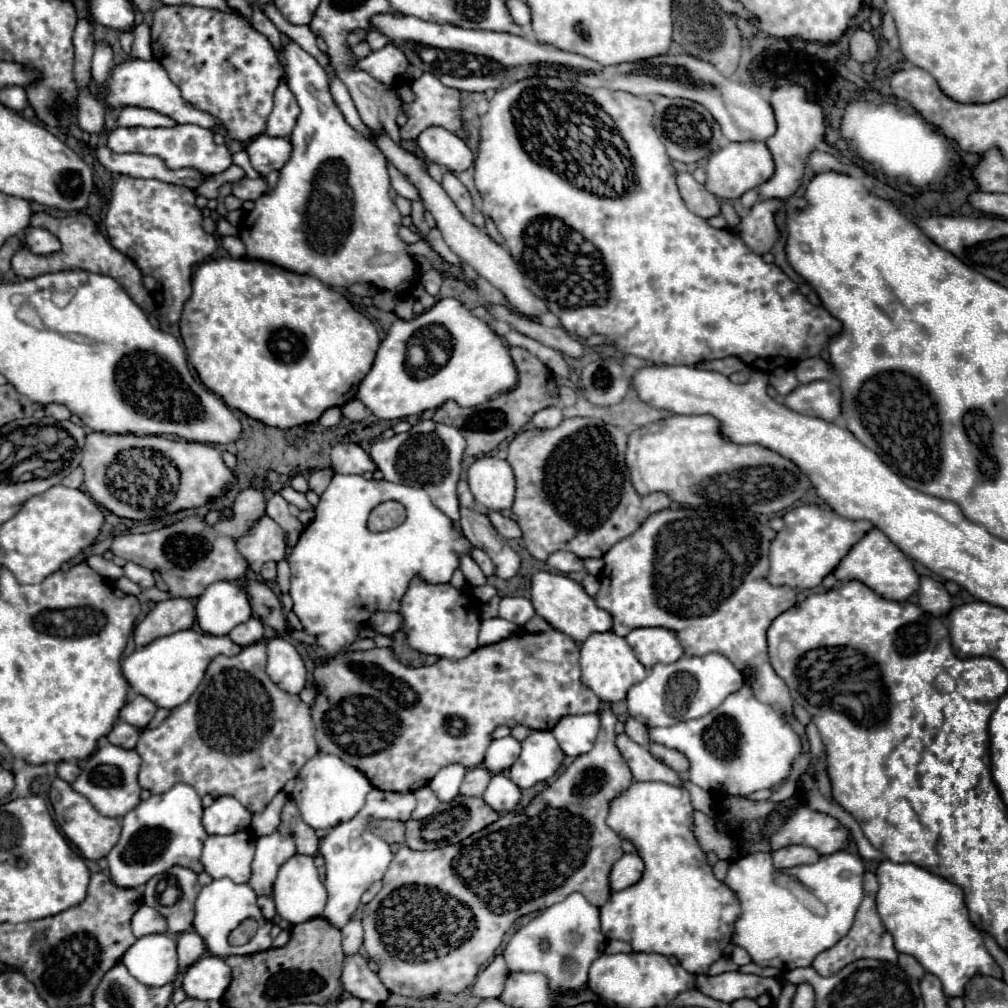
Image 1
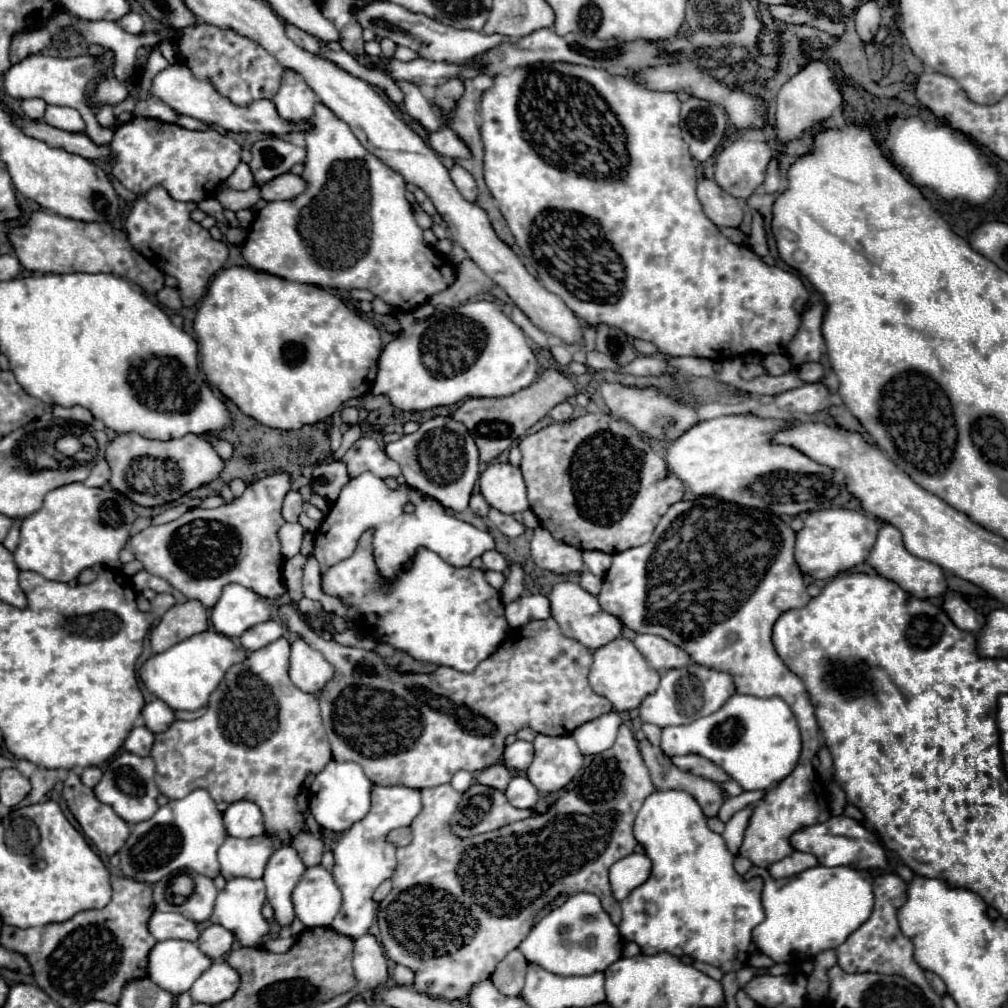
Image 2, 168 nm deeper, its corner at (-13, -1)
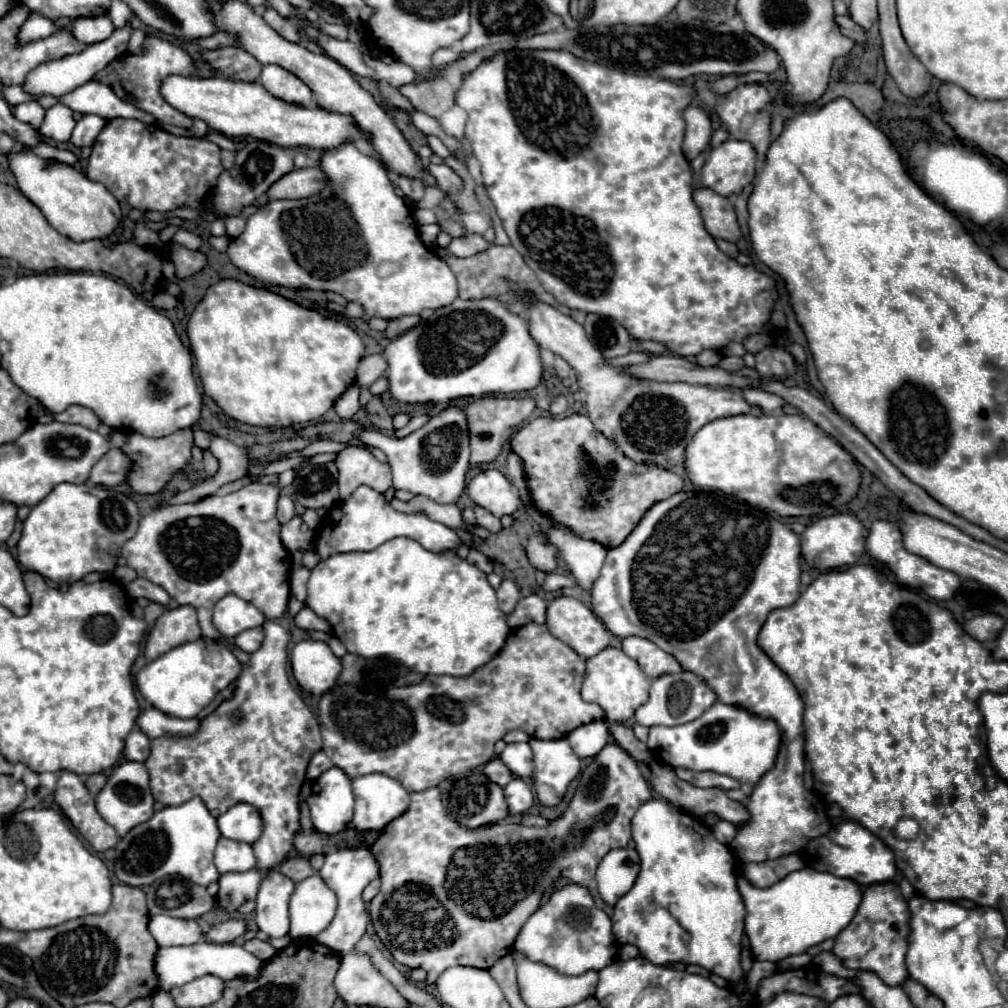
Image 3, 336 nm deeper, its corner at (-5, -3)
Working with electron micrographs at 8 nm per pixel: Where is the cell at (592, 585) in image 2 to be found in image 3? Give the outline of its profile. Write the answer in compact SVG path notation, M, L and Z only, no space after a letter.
M550 572L550 574L546 576L544 584L542 584L542 590L546 590L546 592L556 592L556 590L562 590L562 588L574 586L574 584L576 584L576 582L574 582L572 576L562 576L562 574Z

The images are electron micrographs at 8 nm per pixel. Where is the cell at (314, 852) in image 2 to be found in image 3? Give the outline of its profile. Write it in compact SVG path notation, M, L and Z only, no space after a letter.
M290 856L288 860L284 860L282 864L280 864L280 872L286 876L286 878L290 878L292 882L302 882L304 878L310 878L310 876L314 876L316 874L316 870L310 866L310 862L308 862L308 858L304 858L304 856Z

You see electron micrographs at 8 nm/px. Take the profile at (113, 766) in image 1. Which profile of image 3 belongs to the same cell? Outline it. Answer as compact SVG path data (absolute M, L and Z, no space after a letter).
M122 762L118 764L106 782L106 788L102 788L102 792L96 796L96 808L98 814L116 828L118 836L126 836L126 832L130 832L130 828L150 820L150 816L154 814L154 798L150 794L148 788L148 772L146 766L142 762Z

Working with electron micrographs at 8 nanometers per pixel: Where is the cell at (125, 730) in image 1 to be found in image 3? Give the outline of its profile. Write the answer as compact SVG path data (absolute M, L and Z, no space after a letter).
M138 728L130 732L130 736L126 738L126 748L124 748L124 756L128 760L136 760L136 762L144 762L150 756L150 738L140 732Z

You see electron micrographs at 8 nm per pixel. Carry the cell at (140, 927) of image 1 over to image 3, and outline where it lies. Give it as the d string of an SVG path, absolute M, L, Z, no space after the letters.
M152 916L150 934L158 940L158 946L190 946L202 940L202 928L196 920L172 916Z

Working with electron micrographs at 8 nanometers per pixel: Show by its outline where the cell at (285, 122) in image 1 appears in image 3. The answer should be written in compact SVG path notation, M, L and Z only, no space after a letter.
M266 64L260 74L260 84L268 92L274 92L274 96L282 96L282 100L290 100L292 104L314 106L312 90L298 76L284 70L282 66Z

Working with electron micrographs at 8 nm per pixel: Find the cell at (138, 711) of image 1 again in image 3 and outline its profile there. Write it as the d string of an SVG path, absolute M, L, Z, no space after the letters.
M148 708L138 716L136 724L152 740L152 738L160 738L160 736L190 736L198 730L200 720L198 718L182 720L182 718L168 716L156 708Z

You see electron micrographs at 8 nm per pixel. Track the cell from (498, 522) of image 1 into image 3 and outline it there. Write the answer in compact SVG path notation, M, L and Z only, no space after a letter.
M474 506L474 514L476 514L476 524L482 526L482 528L488 528L490 532L500 532L502 526L500 526L500 518L496 518L494 514L490 514L488 510L480 508L480 506Z

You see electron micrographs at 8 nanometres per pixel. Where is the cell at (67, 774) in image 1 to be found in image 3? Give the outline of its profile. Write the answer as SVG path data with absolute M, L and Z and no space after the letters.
M106 774L86 776L86 778L84 778L84 784L86 784L86 788L88 788L92 794L98 794L98 792L104 788L104 784L106 784Z

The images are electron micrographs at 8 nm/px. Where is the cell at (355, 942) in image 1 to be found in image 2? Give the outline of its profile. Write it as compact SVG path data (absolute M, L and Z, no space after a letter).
M364 934L354 940L354 974L364 998L370 998L378 986L386 984L386 956L372 934Z

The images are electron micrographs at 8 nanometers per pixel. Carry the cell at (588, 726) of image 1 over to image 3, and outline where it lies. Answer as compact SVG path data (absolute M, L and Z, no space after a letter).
M594 720L590 724L584 724L576 730L572 730L566 740L570 742L572 750L580 756L580 758L588 758L588 756L596 756L608 742L608 730L604 726L602 720Z

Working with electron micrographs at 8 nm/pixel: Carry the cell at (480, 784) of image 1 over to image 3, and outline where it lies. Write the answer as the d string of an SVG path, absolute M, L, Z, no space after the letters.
M492 758L492 760L484 766L484 772L486 772L486 776L490 776L490 780L494 780L494 782L500 784L500 786L506 786L506 784L514 778L514 774L510 772L510 768L508 768L500 758Z

